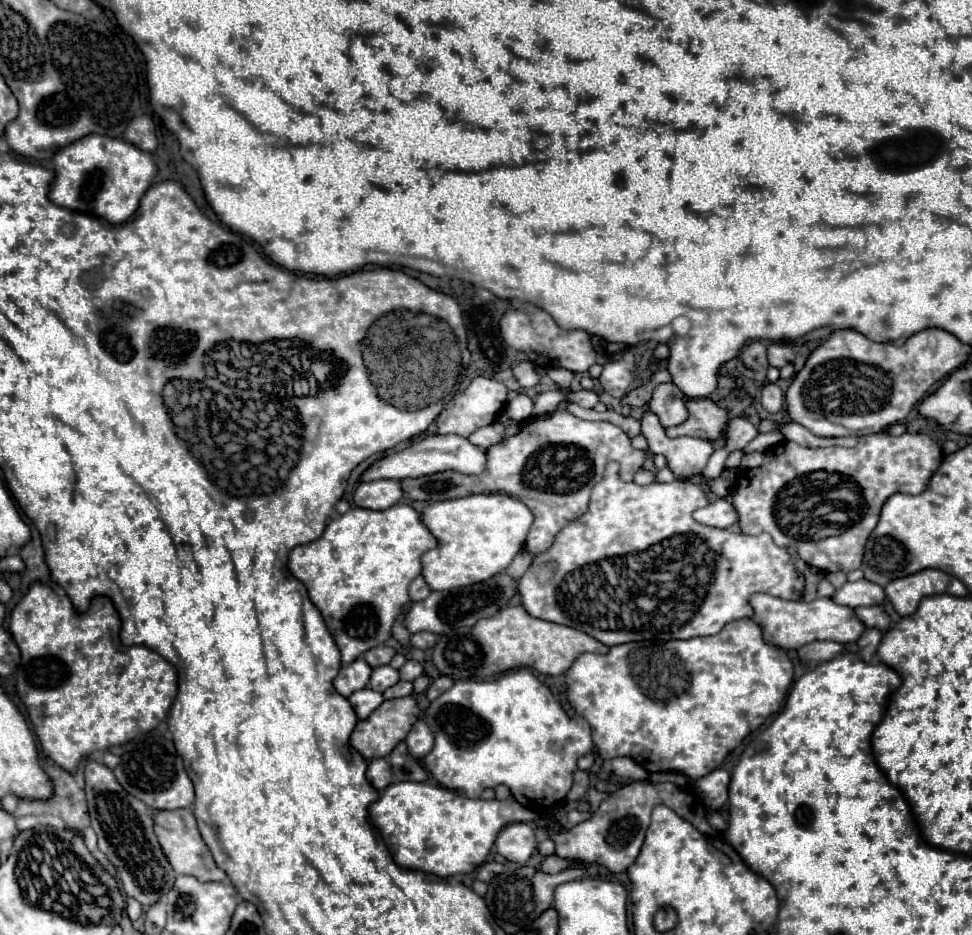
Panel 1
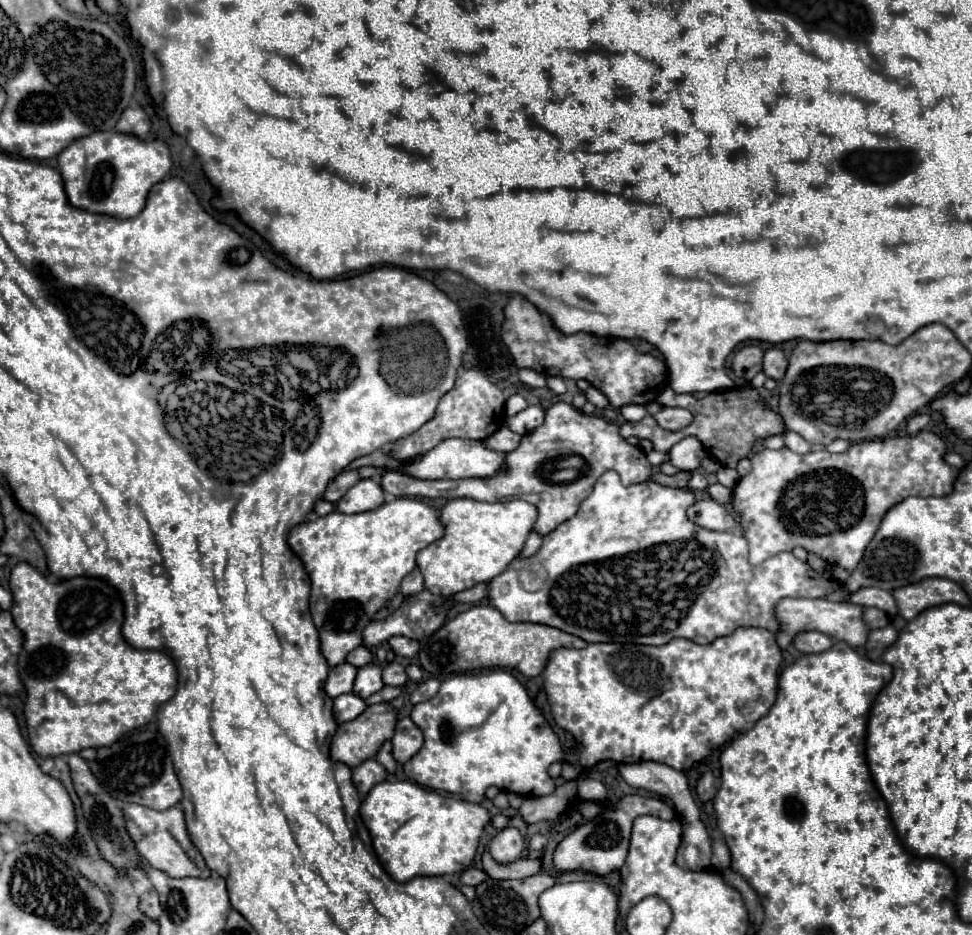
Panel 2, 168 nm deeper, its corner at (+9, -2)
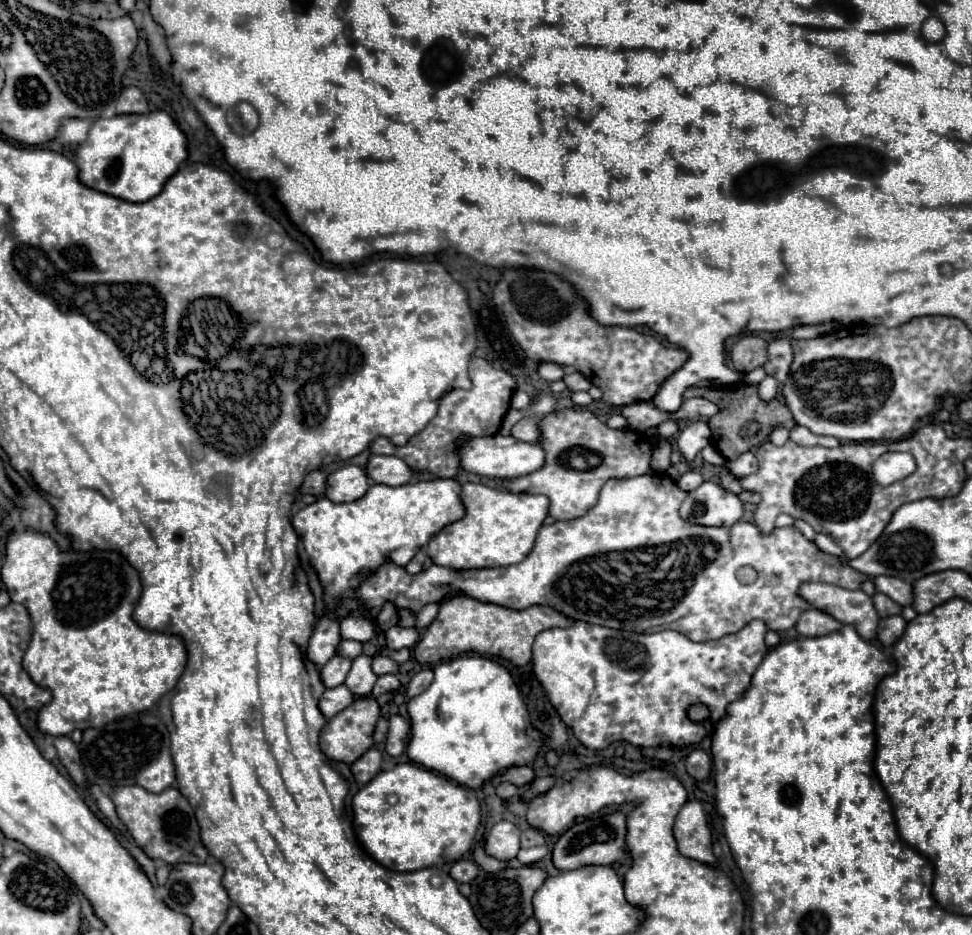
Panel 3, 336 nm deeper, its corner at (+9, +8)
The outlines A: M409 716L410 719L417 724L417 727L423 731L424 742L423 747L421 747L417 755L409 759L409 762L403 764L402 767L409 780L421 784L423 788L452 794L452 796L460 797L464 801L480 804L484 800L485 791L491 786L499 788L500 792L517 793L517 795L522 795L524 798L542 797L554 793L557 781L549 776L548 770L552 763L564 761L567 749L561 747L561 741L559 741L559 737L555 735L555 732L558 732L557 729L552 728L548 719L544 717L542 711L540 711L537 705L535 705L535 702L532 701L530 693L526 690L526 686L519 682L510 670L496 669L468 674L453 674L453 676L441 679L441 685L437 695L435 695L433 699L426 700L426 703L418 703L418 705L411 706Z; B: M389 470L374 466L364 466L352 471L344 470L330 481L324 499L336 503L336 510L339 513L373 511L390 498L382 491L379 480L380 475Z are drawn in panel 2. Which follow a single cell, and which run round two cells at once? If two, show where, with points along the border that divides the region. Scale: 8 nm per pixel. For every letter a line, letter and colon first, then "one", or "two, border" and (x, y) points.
A: one
B: two, border (378, 479), (375, 477), (362, 478), (354, 483), (335, 502)

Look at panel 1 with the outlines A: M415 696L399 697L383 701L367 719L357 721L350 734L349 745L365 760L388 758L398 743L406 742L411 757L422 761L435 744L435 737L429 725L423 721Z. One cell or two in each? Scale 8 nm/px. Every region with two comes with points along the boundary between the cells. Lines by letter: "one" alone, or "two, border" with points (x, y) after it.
A: two, border (421, 717), (413, 724), (405, 736), (405, 741)

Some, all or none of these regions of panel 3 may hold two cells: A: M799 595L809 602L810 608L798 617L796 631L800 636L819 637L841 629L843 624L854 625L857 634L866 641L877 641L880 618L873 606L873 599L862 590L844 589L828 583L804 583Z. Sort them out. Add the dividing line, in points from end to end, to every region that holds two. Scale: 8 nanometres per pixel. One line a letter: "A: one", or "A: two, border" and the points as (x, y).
A: two, border (810, 608), (816, 607), (824, 610), (844, 623)

